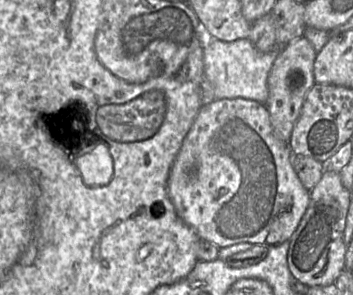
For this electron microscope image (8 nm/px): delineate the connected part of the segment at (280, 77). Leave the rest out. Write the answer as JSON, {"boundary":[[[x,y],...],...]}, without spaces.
{"boundary":[[[301,36],[282,47],[268,76],[269,95],[265,105],[268,108],[275,135],[288,145],[304,99],[308,91],[316,84],[314,79],[316,55],[317,53],[310,41],[305,36]]]}

